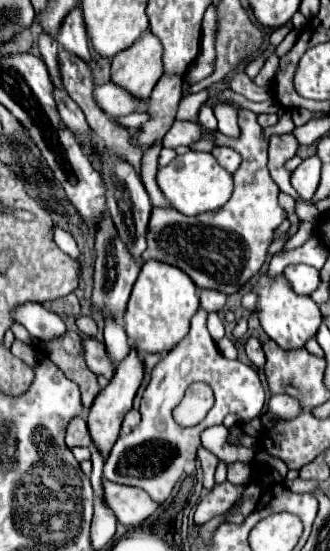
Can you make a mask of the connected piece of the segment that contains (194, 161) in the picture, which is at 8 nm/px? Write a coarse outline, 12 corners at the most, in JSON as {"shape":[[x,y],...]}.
{"shape":[[211,152],[177,156],[157,184],[187,216],[221,208],[233,176]]}

